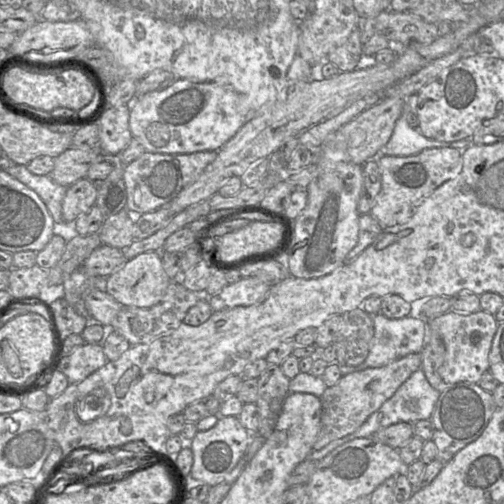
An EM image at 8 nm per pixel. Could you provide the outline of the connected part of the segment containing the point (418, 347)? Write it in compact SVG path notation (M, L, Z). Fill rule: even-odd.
M382 313L371 315L374 324L374 337L366 360L358 366L339 366L342 376L367 368L386 366L392 361L409 354L421 353L427 337L427 320L406 316L400 319L390 319Z

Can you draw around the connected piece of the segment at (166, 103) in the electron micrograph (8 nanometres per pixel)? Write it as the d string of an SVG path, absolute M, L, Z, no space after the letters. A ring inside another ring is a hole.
M178 79L167 88L136 96L131 103L129 128L132 136L145 148L145 152L162 154L190 154L201 151L218 151L245 123L237 109L233 91L216 82L193 82Z

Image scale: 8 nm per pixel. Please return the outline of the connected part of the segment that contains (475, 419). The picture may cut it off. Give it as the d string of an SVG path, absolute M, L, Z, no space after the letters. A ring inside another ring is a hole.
M459 382L445 385L430 418L434 426L432 440L437 447L436 460L445 465L460 450L475 441L488 425L496 409L492 394L482 389L478 383Z

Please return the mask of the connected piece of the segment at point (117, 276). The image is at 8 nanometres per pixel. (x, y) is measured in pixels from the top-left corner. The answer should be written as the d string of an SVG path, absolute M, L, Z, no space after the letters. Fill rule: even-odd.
M144 252L126 260L125 264L105 279L105 291L120 305L149 308L160 303L171 279L164 271L161 252Z

